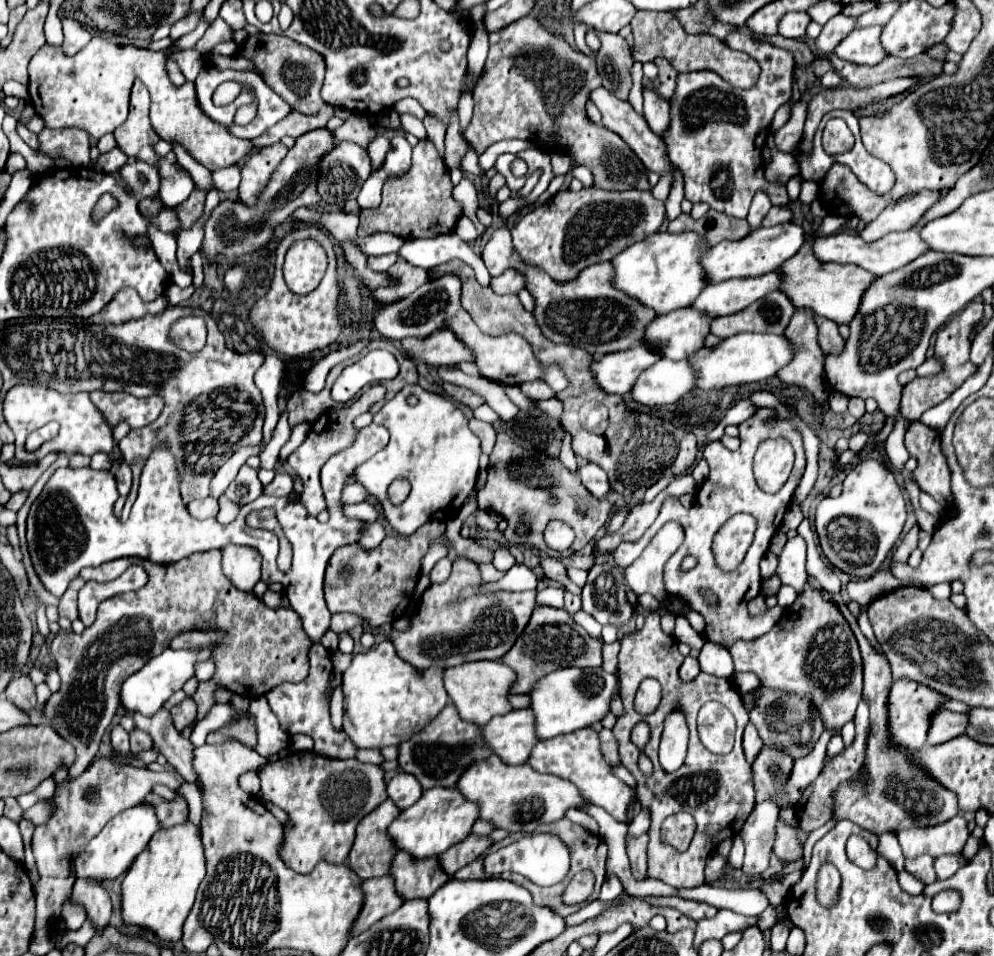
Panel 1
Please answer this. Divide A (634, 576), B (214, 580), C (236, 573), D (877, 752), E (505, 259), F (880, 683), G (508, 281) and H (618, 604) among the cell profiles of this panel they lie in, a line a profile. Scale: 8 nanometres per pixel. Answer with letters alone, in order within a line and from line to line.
A
B
C
D F
E
G
H

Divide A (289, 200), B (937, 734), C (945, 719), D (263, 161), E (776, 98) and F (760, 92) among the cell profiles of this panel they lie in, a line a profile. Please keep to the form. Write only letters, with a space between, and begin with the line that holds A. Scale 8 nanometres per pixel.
A
B C
D
E F

